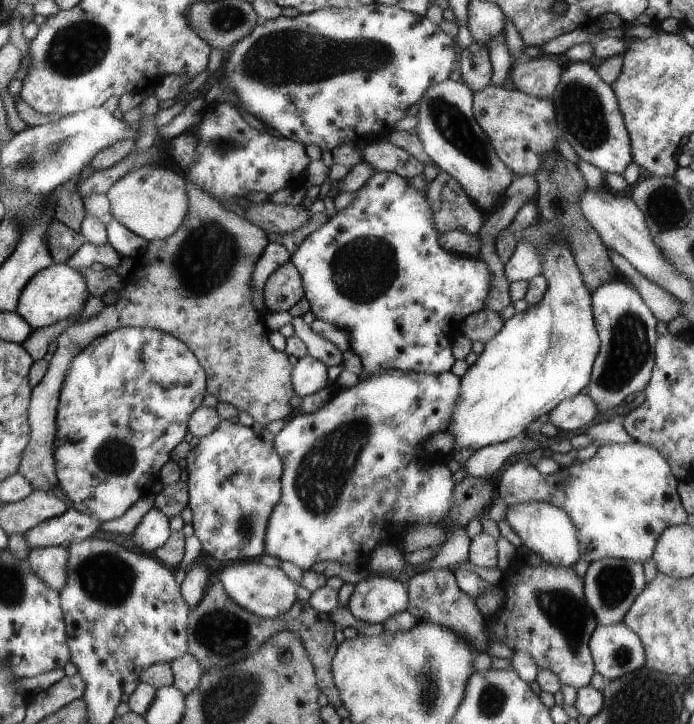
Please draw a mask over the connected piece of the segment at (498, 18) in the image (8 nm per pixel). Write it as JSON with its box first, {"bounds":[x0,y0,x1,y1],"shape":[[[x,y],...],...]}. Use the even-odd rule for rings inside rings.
{"bounds":[466,1,504,46],"shape":[[[468,1],[466,26],[472,40],[487,46],[493,36],[503,33],[504,14],[495,4],[487,1]]]}

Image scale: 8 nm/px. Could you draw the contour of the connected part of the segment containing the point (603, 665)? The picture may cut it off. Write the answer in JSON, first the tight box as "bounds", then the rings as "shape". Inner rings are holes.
{"bounds":[589,622,645,682],"shape":[[[624,622],[596,626],[589,647],[595,672],[606,682],[637,671],[645,664],[642,641]]]}

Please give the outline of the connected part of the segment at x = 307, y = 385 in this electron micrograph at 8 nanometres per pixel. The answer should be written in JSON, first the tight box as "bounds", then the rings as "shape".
{"bounds":[291,355,327,397],"shape":[[[309,355],[298,358],[291,372],[295,394],[303,397],[326,386],[327,366]]]}

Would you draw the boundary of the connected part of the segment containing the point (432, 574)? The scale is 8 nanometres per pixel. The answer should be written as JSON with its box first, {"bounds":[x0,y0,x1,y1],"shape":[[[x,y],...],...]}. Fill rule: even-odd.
{"bounds":[405,568,486,654],"shape":[[[448,568],[420,571],[411,576],[405,585],[408,592],[406,610],[416,618],[417,623],[421,621],[433,621],[447,627],[456,635],[470,641],[472,649],[476,654],[484,652],[485,634],[483,634],[482,626],[486,618],[479,613],[479,610],[475,607],[474,600],[464,592],[461,592],[453,573]]]}

